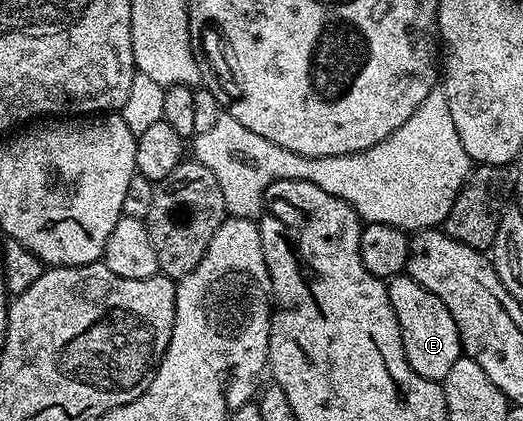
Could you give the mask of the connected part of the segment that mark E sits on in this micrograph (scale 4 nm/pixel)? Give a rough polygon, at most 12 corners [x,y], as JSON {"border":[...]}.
{"border":[[407,275],[387,282],[406,359],[443,382],[462,355],[454,315]]}

